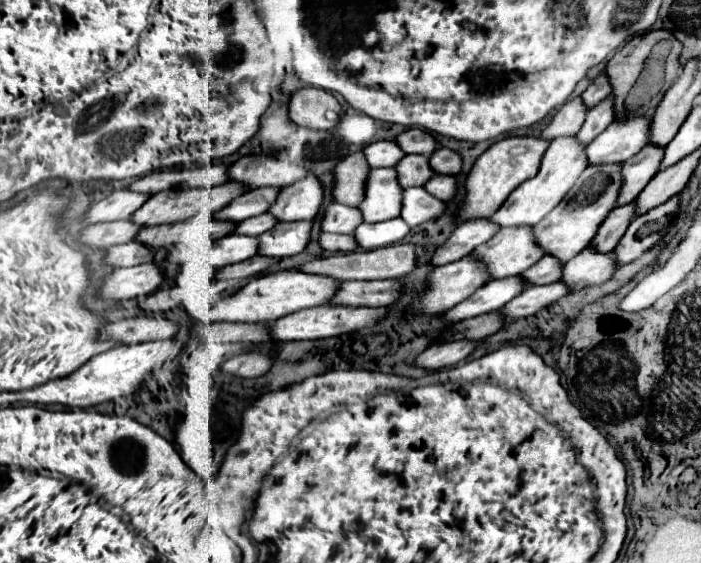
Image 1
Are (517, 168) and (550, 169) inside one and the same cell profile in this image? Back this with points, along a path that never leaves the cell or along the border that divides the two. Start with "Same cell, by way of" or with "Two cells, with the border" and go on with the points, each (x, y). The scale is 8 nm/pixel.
Two cells, with the border (509, 195), (517, 186), (520, 186), (520, 183), (526, 182), (537, 175), (540, 168), (540, 159), (543, 159), (544, 151), (547, 151), (550, 142)

